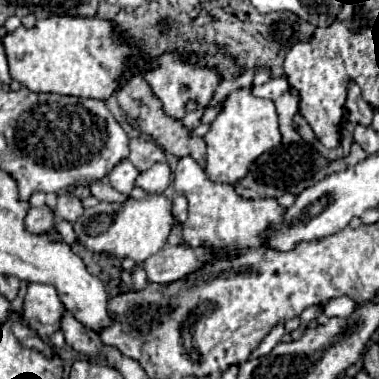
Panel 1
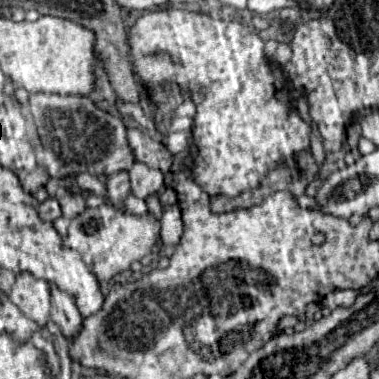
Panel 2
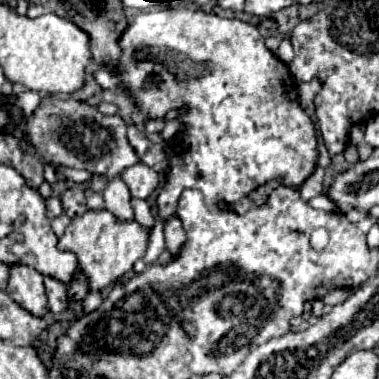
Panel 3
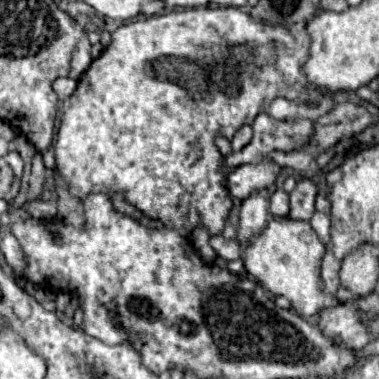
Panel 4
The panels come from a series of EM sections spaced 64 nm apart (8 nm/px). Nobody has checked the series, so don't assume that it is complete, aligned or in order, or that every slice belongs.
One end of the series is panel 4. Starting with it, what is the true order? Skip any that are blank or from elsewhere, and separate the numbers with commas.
4, 3, 2, 1

